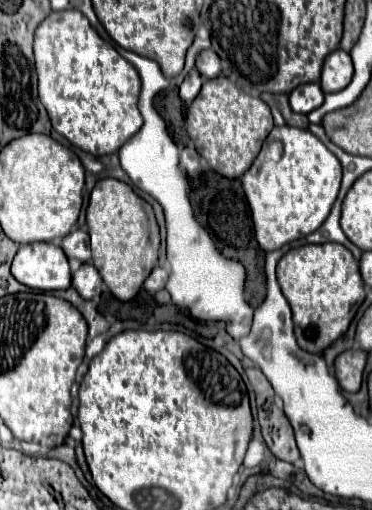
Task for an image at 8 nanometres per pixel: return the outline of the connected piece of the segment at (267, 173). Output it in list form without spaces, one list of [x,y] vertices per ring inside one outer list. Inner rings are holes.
[[[290,125],[274,127],[266,137],[260,155],[242,177],[258,245],[264,251],[274,251],[314,233],[328,217],[338,197],[340,181],[340,161],[316,135],[308,129]]]

